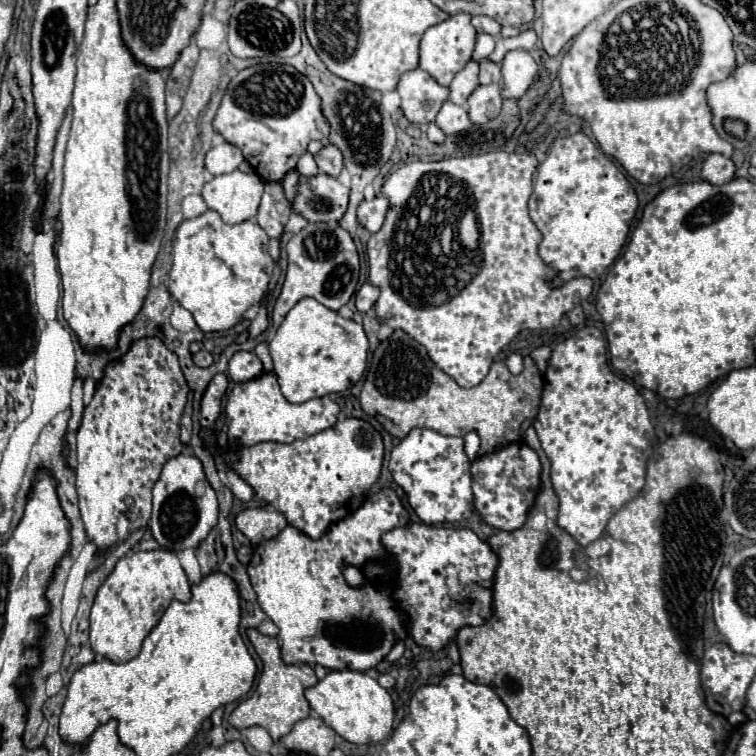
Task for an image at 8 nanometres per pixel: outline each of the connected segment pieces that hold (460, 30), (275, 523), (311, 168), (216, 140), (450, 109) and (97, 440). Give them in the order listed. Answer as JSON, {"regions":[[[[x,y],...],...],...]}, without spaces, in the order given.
{"regions":[[[[458,13],[448,17],[446,21],[430,27],[420,41],[420,67],[428,71],[440,85],[450,85],[454,75],[464,69],[464,65],[472,59],[472,51],[476,45],[476,29],[470,23],[470,13]]],[[[264,507],[244,509],[236,517],[236,527],[252,541],[252,545],[276,537],[286,525],[288,521],[280,511],[264,509]]],[[[306,153],[306,155],[300,159],[296,171],[298,171],[302,177],[314,177],[314,175],[320,173],[320,171],[318,171],[318,165],[316,165],[316,161],[314,161],[314,157],[312,157],[310,153]]],[[[216,132],[210,145],[210,151],[206,155],[206,161],[204,161],[206,171],[210,171],[212,175],[232,173],[244,161],[244,157],[242,157],[238,147],[224,142],[227,141]]],[[[446,101],[442,105],[442,109],[436,115],[436,125],[446,133],[446,135],[454,135],[454,133],[462,133],[468,131],[472,127],[472,121],[468,117],[468,109],[454,105],[450,101]]],[[[156,337],[132,341],[126,355],[106,365],[92,401],[84,407],[76,437],[76,489],[80,513],[88,539],[94,541],[100,551],[106,551],[116,541],[126,539],[132,531],[148,525],[152,511],[152,487],[160,477],[164,463],[182,453],[178,427],[188,401],[188,389],[190,387],[182,375],[176,353],[172,353]]]]}

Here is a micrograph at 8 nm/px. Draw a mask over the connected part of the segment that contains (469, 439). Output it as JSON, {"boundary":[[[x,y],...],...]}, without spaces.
{"boundary":[[[474,431],[466,433],[466,435],[464,435],[464,453],[466,453],[466,457],[468,457],[470,461],[476,459],[478,449],[480,449],[480,439],[478,439],[478,435],[476,435]]]}

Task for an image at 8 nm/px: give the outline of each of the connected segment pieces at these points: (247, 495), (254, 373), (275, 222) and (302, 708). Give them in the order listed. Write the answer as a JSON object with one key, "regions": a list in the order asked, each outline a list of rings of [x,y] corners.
{"regions":[[[[228,469],[228,483],[230,483],[230,489],[232,493],[240,499],[240,501],[250,501],[254,497],[254,489],[234,471],[234,469]]],[[[238,351],[228,363],[228,373],[234,383],[244,383],[262,375],[262,363],[254,353]]],[[[266,183],[262,203],[258,207],[256,221],[266,231],[268,237],[278,239],[284,231],[284,225],[292,213],[292,207],[284,195],[280,183]]],[[[248,629],[248,639],[252,641],[258,657],[262,659],[262,675],[258,679],[258,685],[254,693],[244,699],[230,715],[228,722],[236,729],[248,729],[248,727],[264,727],[274,741],[290,733],[296,721],[306,719],[310,715],[310,703],[304,697],[304,691],[308,687],[314,687],[318,683],[314,669],[310,665],[286,665],[280,657],[280,645],[276,637],[262,635],[258,629]]]]}

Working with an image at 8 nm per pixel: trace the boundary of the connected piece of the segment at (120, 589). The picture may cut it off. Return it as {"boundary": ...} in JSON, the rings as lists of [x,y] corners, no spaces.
{"boundary":[[[134,551],[118,559],[114,571],[100,585],[92,605],[90,643],[94,653],[114,663],[134,659],[140,653],[142,641],[158,625],[174,597],[190,597],[188,577],[174,551]]]}

